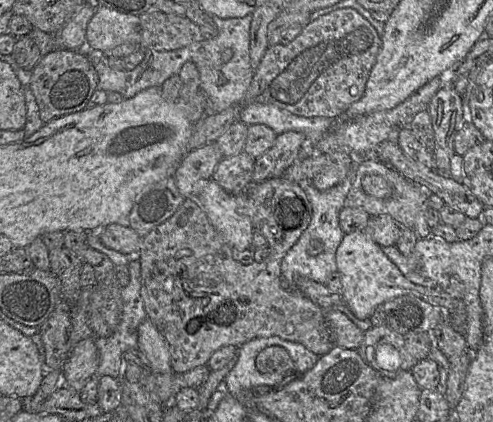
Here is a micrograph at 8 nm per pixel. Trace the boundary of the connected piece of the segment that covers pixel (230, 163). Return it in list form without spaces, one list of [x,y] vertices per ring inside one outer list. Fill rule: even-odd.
[[[244,151],[223,158],[216,166],[211,179],[225,191],[239,194],[250,187],[255,162],[256,159]]]

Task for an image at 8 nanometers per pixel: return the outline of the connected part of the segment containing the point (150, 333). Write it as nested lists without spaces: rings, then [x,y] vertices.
[[[148,318],[138,328],[138,349],[147,357],[150,372],[160,374],[173,372],[167,343]]]

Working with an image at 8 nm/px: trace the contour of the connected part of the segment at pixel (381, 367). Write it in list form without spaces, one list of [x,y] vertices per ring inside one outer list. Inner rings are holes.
[[[387,324],[368,329],[356,350],[383,377],[394,378],[419,362],[407,351],[404,336]]]

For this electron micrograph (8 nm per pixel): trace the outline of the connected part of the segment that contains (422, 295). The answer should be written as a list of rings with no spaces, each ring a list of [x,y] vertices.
[[[365,230],[344,234],[336,251],[336,265],[340,273],[344,302],[359,319],[370,319],[376,307],[402,295],[418,297],[433,306],[446,308],[451,313],[466,313],[462,299],[455,298],[442,289],[424,287],[407,280]]]

